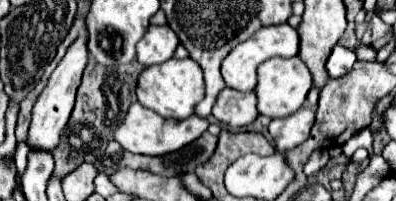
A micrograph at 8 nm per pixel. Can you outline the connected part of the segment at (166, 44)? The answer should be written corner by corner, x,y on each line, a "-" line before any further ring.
150,26
146,36
142,36
142,40
136,44
136,60
144,66
162,64
172,58
178,44
180,40
170,26

